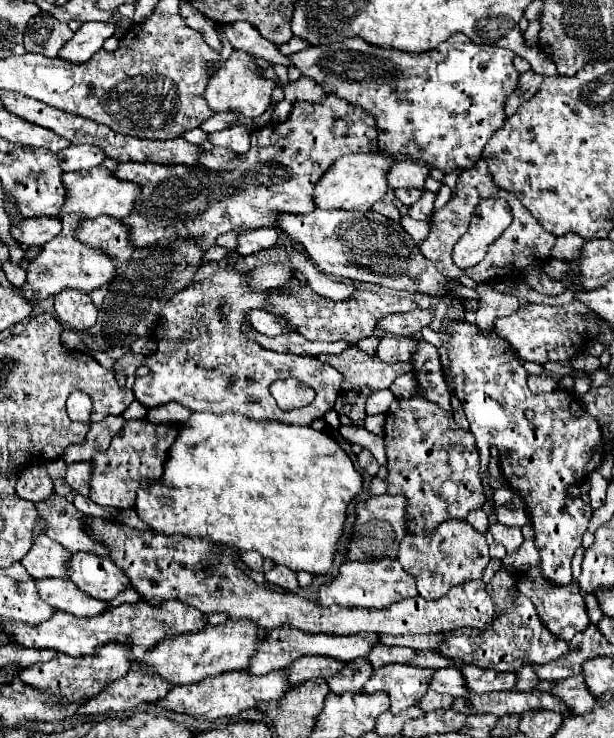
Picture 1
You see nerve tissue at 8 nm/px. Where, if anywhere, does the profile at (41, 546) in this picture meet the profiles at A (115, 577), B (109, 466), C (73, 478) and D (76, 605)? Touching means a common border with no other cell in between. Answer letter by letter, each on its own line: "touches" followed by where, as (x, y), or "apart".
A: touches (70, 566)
B: apart
C: apart
D: touches (53, 577)

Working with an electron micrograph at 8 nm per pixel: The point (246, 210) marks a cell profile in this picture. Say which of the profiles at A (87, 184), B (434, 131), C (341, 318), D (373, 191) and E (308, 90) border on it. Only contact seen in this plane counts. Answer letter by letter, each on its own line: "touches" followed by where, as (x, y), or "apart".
A: touches (131, 181)
B: touches (360, 108)
C: apart
D: touches (331, 165)
E: touches (311, 103)

